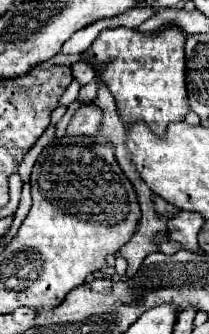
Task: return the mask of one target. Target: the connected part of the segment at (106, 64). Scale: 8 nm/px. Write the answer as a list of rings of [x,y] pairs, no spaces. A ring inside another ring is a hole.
[[[128,27],[104,29],[92,43],[92,47],[82,53],[82,59],[92,63],[102,83],[110,89],[118,107],[118,115],[126,125],[142,121],[150,127],[152,133],[164,137],[168,125],[174,121],[184,121],[186,113],[190,111],[186,95],[186,73],[184,73],[184,41],[186,35],[182,35],[182,31],[178,31],[176,27],[166,27],[166,31],[162,29],[158,35],[142,35]]]

